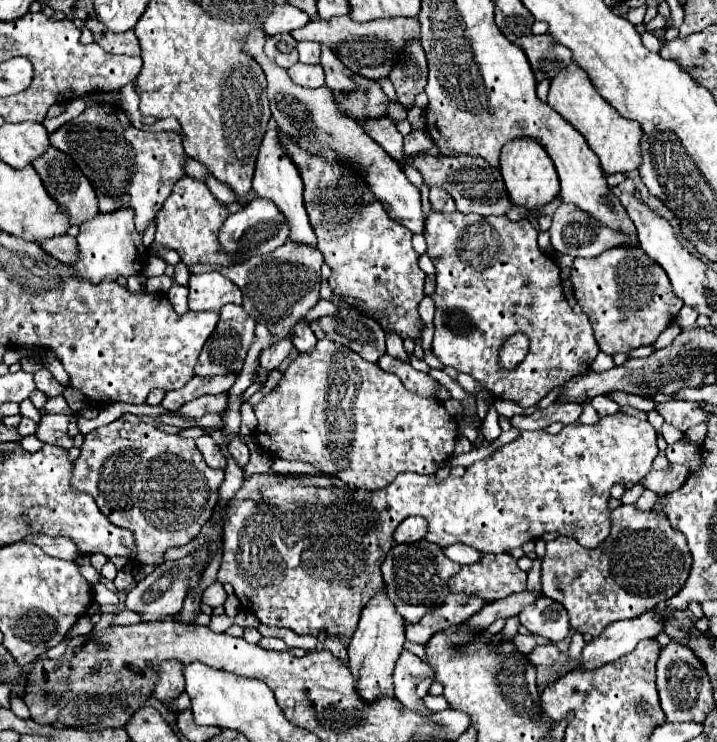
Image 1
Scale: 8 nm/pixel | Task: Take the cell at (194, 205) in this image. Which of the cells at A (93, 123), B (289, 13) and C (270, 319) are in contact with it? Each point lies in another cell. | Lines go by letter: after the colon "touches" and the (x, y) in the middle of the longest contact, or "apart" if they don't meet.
A: touches (167, 196)
B: apart
C: touches (213, 264)

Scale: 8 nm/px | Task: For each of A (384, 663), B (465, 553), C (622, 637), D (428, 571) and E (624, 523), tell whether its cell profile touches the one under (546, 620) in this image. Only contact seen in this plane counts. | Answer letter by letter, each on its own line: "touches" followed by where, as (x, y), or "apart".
A: apart
B: apart
C: apart
D: apart
E: touches (561, 605)

